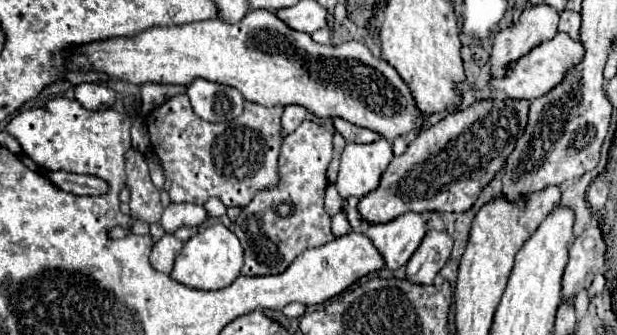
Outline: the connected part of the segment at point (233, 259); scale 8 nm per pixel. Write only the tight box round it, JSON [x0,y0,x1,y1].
[170,222,244,290]

